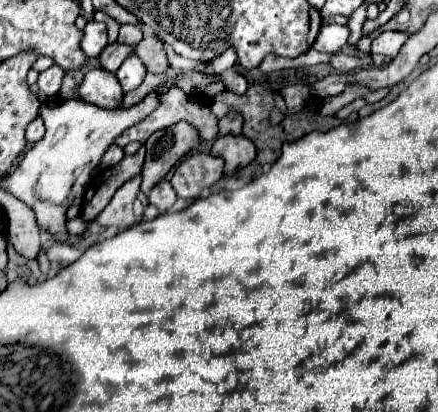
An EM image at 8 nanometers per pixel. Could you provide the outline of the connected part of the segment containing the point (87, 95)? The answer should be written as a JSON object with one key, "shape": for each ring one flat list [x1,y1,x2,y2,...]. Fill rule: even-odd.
{"shape":[[97,68,85,74,83,82,79,84,79,98,87,104,115,110,121,106,123,92,121,92,121,84,117,84,115,74]]}

